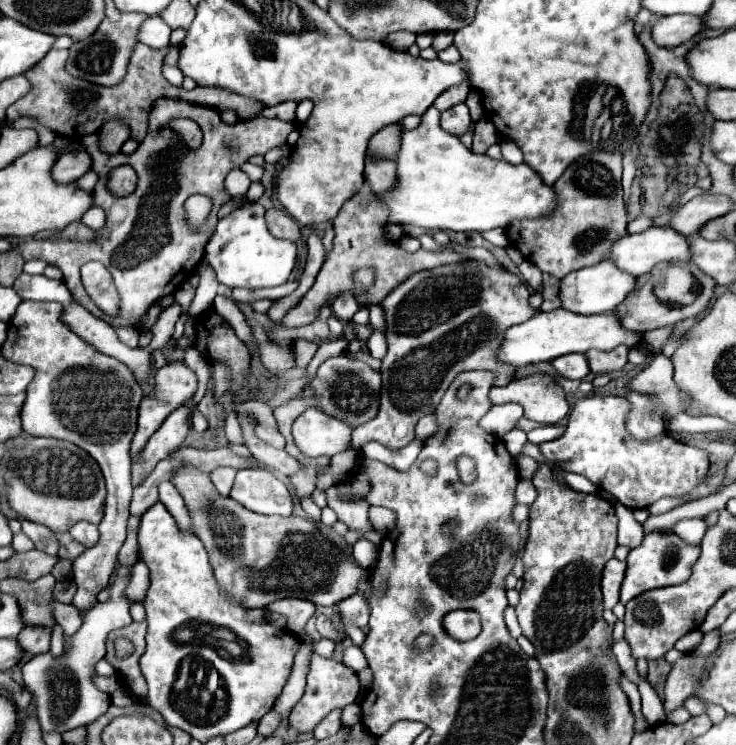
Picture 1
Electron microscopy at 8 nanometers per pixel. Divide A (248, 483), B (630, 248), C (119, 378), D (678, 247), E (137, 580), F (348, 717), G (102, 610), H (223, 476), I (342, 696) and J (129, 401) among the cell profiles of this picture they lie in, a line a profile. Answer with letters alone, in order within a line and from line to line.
A
B D
C J
E
F
G
H
I

